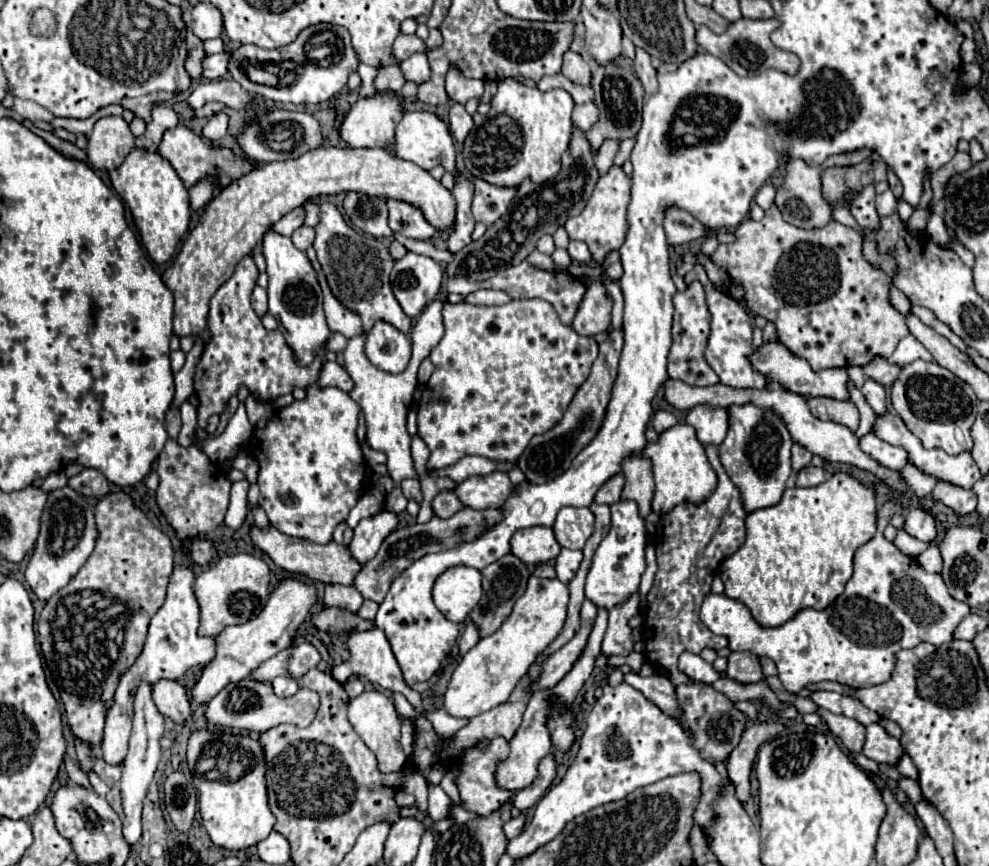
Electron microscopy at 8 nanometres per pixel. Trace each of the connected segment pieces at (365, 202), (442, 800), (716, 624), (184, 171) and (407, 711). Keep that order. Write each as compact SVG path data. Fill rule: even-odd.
M350 191L344 199L344 211L350 217L352 225L362 229L364 233L370 233L378 239L392 235L388 227L388 209L384 199Z
M428 785L428 815L436 821L446 815L450 807L450 799L442 791L440 785Z
M886 503L877 513L876 535L858 547L854 553L854 573L850 581L846 583L844 593L822 611L816 609L800 609L790 621L778 627L762 627L750 613L750 609L726 595L714 595L710 593L706 601L702 603L700 617L704 625L716 633L724 635L728 639L728 647L732 651L752 651L754 655L766 655L770 657L778 667L778 677L788 693L798 693L806 687L806 683L816 681L838 681L850 687L866 687L866 685L878 685L882 681L890 679L892 667L894 667L894 653L900 649L916 647L922 641L928 641L932 645L942 645L952 639L952 633L956 625L970 613L970 607L962 601L956 601L948 595L948 589L940 577L940 573L926 573L916 559L902 555L894 543L884 539L884 529L895 513L900 513L901 507L896 503Z
M176 125L172 129L166 129L166 137L162 139L162 145L158 147L158 153L172 163L172 167L176 169L176 173L182 179L186 189L190 189L194 183L198 183L200 179L204 179L208 175L220 177L222 185L228 187L232 181L236 181L238 177L244 177L246 173L250 173L254 169L254 165L244 155L238 155L230 147L222 147L222 145L216 147L216 145L208 143L204 137L196 135L186 125Z
M394 693L394 695L392 695L392 699L394 699L394 705L396 705L396 709L400 711L400 715L402 715L402 717L410 717L411 719L416 718L416 713L414 713L412 705L404 699L404 695Z

